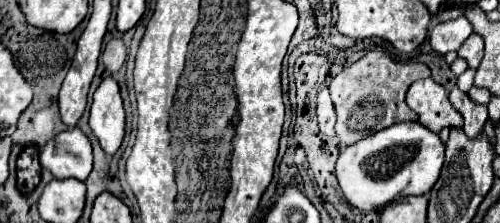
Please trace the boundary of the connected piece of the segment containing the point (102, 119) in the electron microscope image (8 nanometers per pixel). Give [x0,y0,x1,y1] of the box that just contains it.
[89,78,125,156]

